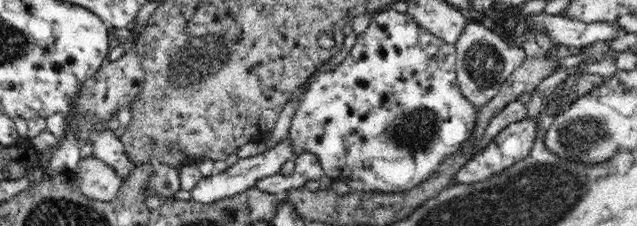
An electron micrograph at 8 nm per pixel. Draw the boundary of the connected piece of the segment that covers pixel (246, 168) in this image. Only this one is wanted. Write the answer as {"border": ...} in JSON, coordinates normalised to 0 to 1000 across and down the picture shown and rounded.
{"border":[[[447,611],[430,650],[419,659],[403,690],[377,699],[370,726],[358,735],[352,761],[323,783],[320,779],[300,841],[300,881],[311,894],[314,907],[333,903],[347,881],[361,876],[367,863],[381,854],[388,836],[399,827],[400,801],[405,801],[405,788],[411,792],[418,779],[429,779],[436,792],[436,761],[443,730],[452,708],[462,708],[463,695],[465,686],[462,668],[457,668],[454,624]]]}

